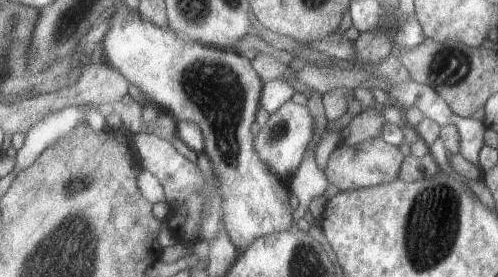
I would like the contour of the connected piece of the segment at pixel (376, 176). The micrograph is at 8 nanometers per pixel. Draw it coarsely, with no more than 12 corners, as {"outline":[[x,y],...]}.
{"outline":[[381,139],[340,142],[323,171],[338,190],[399,177],[404,156]]}

